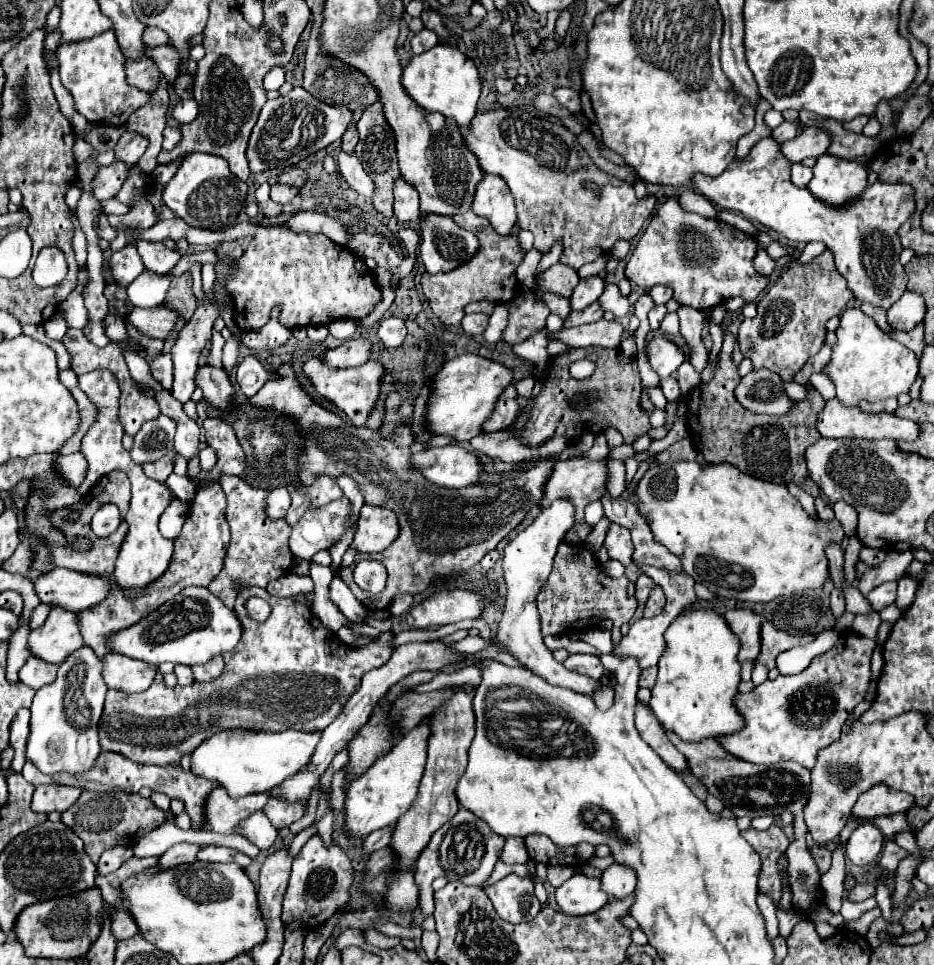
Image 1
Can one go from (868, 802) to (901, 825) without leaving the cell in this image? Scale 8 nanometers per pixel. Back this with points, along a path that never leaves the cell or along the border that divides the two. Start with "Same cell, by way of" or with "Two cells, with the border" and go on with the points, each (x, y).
Two cells, with the border (870, 820), (876, 816), (887, 816), (890, 814), (906, 812)

